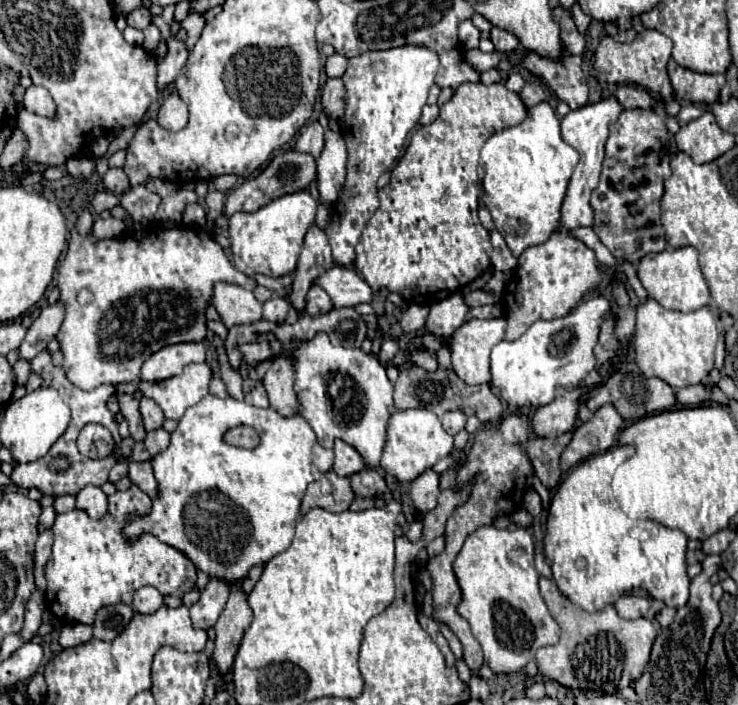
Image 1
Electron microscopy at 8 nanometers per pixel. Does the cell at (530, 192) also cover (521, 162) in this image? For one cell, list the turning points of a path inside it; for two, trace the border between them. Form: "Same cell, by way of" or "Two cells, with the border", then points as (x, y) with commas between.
Same cell, by way of (534, 177)

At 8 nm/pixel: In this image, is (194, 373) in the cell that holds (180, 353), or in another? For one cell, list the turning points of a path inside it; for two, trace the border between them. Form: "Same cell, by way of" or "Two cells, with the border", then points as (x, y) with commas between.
Two cells, with the border (140, 381), (154, 382), (167, 380), (167, 378), (181, 374), (189, 364), (208, 361)

